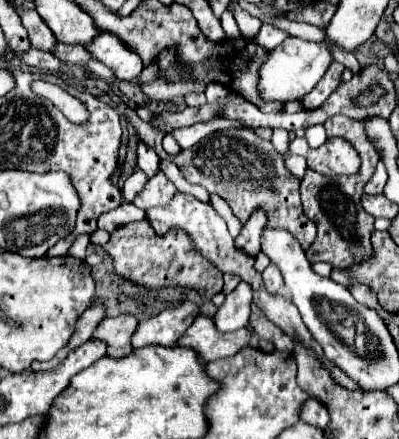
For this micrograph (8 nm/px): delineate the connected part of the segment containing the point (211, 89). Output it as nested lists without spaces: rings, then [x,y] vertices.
[[[210,84],[206,88],[206,98],[208,102],[218,102],[218,100],[226,100],[230,96],[230,92],[226,90],[226,86],[220,86],[220,84]]]

